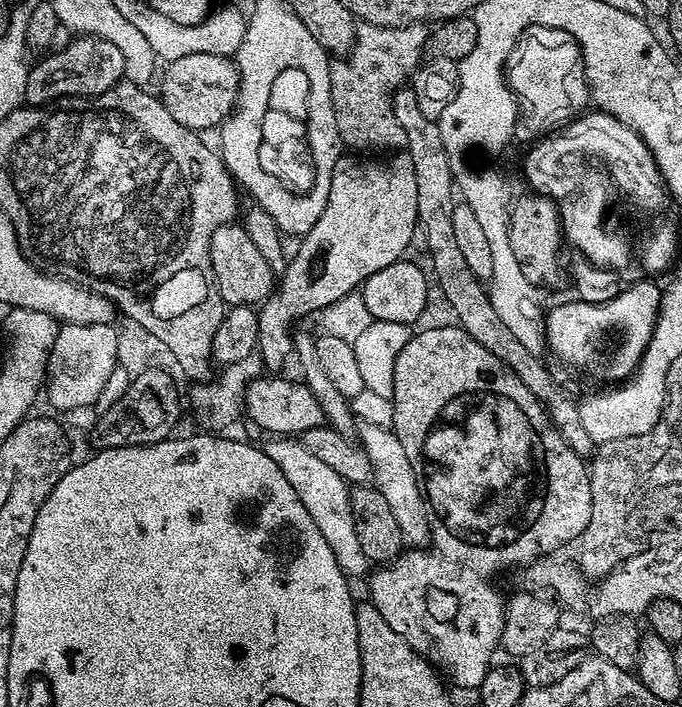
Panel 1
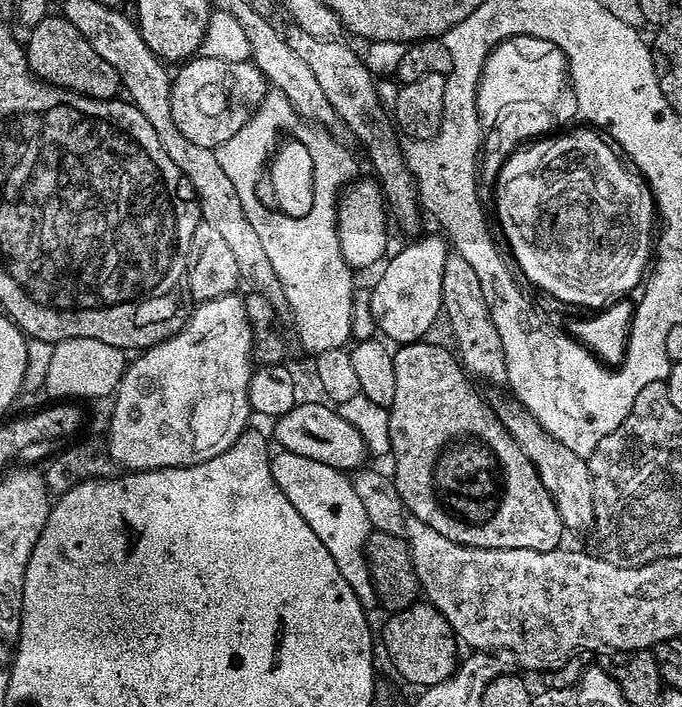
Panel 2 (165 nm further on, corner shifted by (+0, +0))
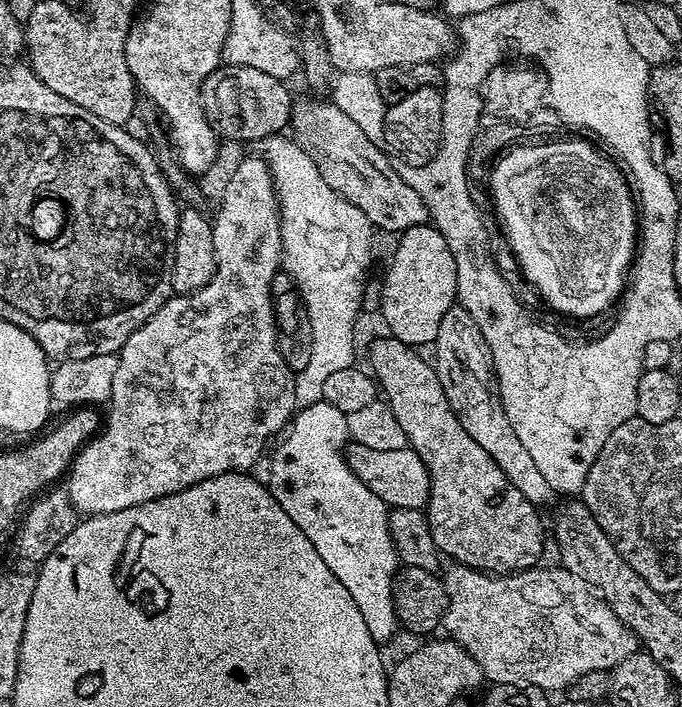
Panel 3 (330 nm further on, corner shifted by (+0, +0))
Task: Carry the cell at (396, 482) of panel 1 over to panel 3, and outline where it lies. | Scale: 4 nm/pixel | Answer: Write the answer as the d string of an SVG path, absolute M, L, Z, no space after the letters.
M459 562L452 566L442 576L447 596L443 627L448 627L447 635L471 654L492 684L529 684L545 690L568 690L578 678L591 672L608 672L638 650L631 628L615 616L611 606L586 581L564 567L533 566L507 574L493 574Z

